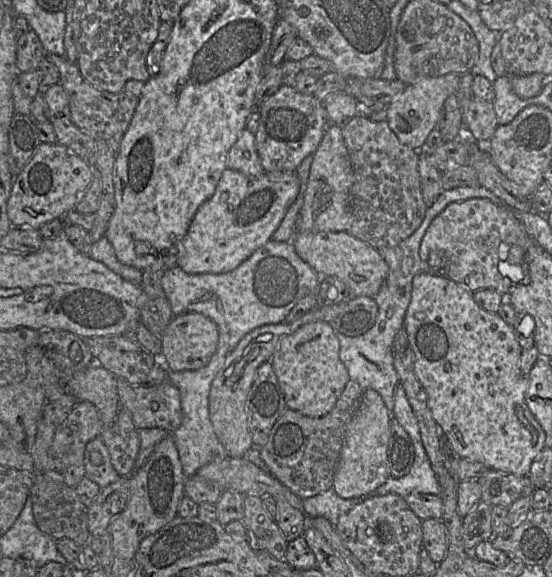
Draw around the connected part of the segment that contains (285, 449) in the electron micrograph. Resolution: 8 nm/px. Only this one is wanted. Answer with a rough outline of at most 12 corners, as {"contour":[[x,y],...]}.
{"contour":[[362,386],[318,418],[286,408],[260,458],[301,500],[332,487]]}

